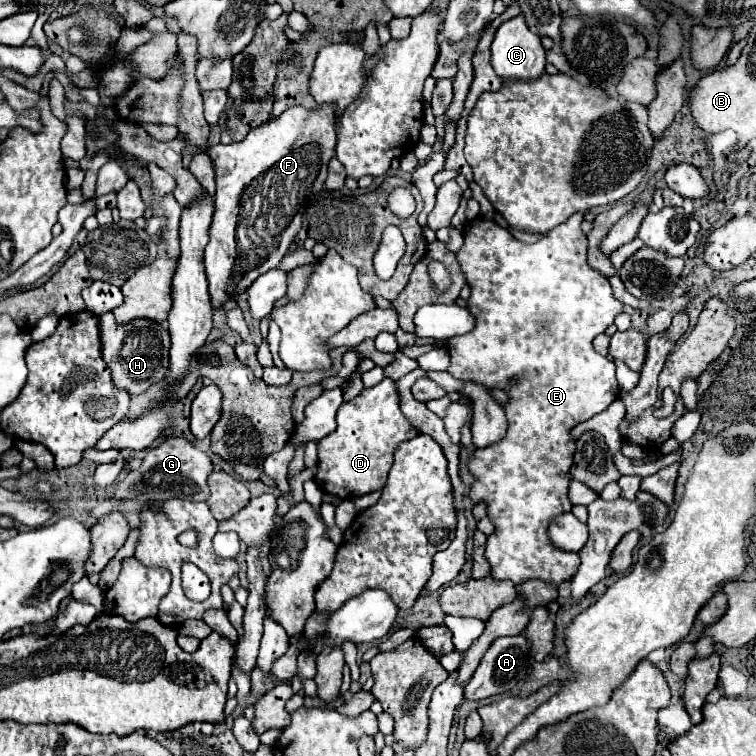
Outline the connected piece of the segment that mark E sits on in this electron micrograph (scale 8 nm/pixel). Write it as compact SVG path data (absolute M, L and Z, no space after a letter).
M577 212L567 222L549 230L539 242L523 244L497 222L477 218L467 224L463 232L465 244L457 252L457 260L471 286L467 308L477 324L471 332L447 340L451 356L447 372L459 380L475 380L489 388L503 388L511 396L505 406L509 420L507 436L493 446L477 450L469 460L469 470L475 476L469 496L475 504L479 500L487 502L487 514L495 524L495 532L487 538L485 550L491 576L515 584L533 578L561 584L573 578L579 568L579 554L553 546L547 524L573 506L567 498L567 486L571 482L569 468L575 454L575 440L571 440L569 430L603 412L619 396L615 364L597 354L591 340L613 324L613 318L623 312L623 304L613 296L609 280L587 266L587 238L581 232L581 222L583 214Z

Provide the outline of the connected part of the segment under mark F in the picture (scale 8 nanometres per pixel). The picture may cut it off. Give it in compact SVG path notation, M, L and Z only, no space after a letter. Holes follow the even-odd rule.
M291 106L275 120L257 126L247 134L243 142L233 142L229 146L217 144L203 148L209 154L215 166L215 214L209 228L209 244L205 248L205 272L209 282L209 296L213 308L223 308L227 300L235 300L243 290L247 290L255 278L263 272L275 268L281 258L287 254L297 232L301 230L303 204L307 192L311 192L315 178L327 176L327 164L335 156L335 106L319 106L307 110L305 106ZM247 230L247 236L241 238L239 232Z

